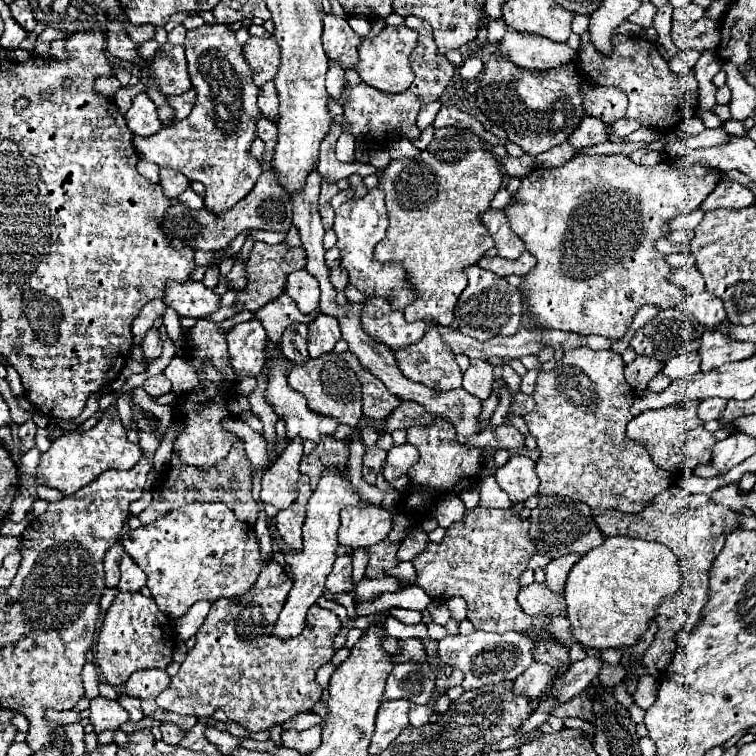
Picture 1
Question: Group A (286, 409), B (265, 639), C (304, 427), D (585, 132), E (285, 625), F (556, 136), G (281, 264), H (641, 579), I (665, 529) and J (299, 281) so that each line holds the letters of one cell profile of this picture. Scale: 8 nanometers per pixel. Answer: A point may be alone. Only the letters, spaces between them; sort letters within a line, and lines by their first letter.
A C
B
D
E
F
G
H
I
J

